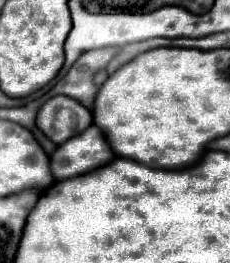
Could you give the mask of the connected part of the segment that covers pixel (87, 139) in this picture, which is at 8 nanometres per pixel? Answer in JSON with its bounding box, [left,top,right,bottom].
[49,125,113,181]

